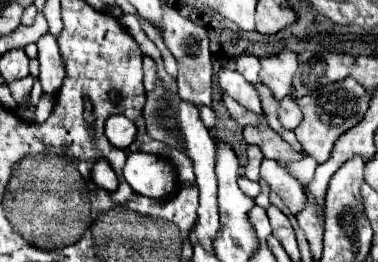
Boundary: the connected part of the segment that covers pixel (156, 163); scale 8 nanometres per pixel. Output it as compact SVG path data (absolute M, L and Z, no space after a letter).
M129 153L123 175L139 195L151 199L167 199L177 191L177 175L173 165L157 155Z

